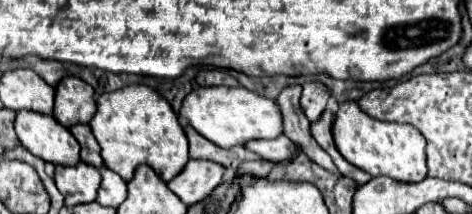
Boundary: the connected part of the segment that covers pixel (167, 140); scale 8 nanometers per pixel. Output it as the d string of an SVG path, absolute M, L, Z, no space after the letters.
M127 85L123 89L103 93L97 97L97 111L89 123L97 143L101 145L101 157L107 169L119 173L129 181L139 165L149 165L167 183L189 161L187 137L177 121L177 115L167 99L147 85Z

